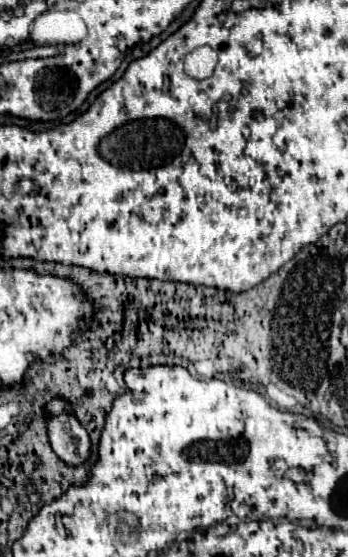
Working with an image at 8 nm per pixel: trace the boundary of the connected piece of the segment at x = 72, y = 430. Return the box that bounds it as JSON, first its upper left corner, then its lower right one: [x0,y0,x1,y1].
[49,399,91,465]

